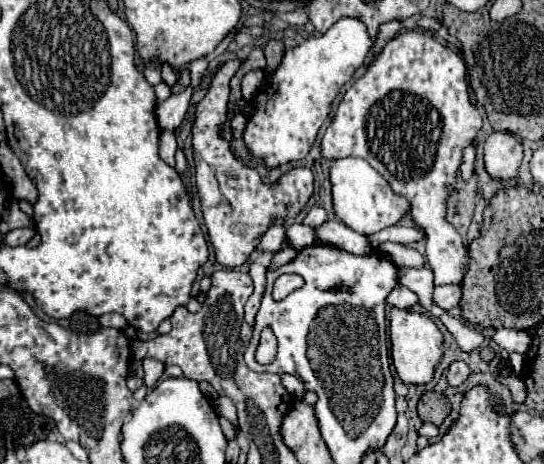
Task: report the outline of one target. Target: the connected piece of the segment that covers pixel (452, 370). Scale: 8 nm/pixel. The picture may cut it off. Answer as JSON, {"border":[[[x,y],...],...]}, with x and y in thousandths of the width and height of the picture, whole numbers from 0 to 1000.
{"border":[[[838,776],[827,784],[824,793],[824,806],[820,806],[820,819],[827,832],[846,832],[857,815],[860,815],[864,797],[860,797],[860,784],[849,780],[849,776]]]}

